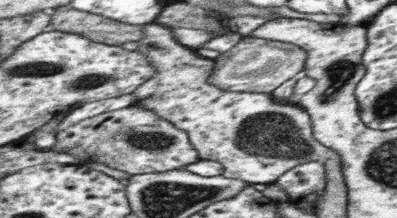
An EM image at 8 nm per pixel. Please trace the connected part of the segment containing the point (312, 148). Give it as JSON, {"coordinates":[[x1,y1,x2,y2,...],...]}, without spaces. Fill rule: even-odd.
{"coordinates":[[155,21,143,25,145,36,136,51,150,58,157,73,135,91,134,105,154,110,186,130,201,159,219,162,224,167,221,176,242,179,247,185,269,185,299,164,322,159,329,147,314,137,313,119,296,101,277,101,268,93,224,90,210,83,207,79,217,67,214,60,177,43,171,30]]}

